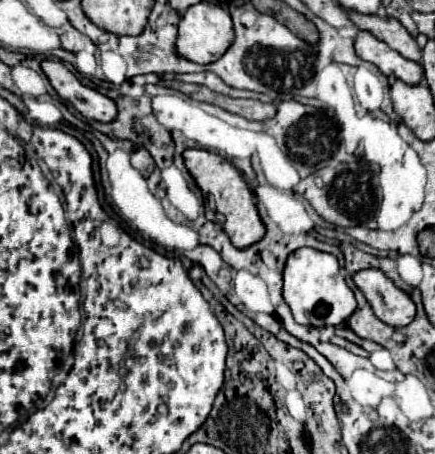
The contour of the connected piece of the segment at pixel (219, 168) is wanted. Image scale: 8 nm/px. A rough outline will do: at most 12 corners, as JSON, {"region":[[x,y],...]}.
{"region":[[209,150],[183,160],[205,198],[205,218],[231,244],[261,240],[253,192],[229,160]]}

